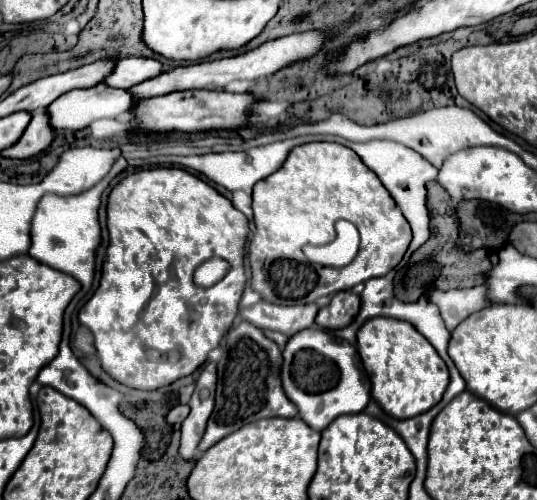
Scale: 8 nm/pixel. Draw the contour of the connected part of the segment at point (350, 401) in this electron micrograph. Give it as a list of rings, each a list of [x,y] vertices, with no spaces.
[[[316,327],[304,329],[288,339],[280,377],[284,393],[298,407],[298,417],[316,431],[326,429],[340,415],[364,411],[370,401],[370,379],[356,349],[348,341]]]

